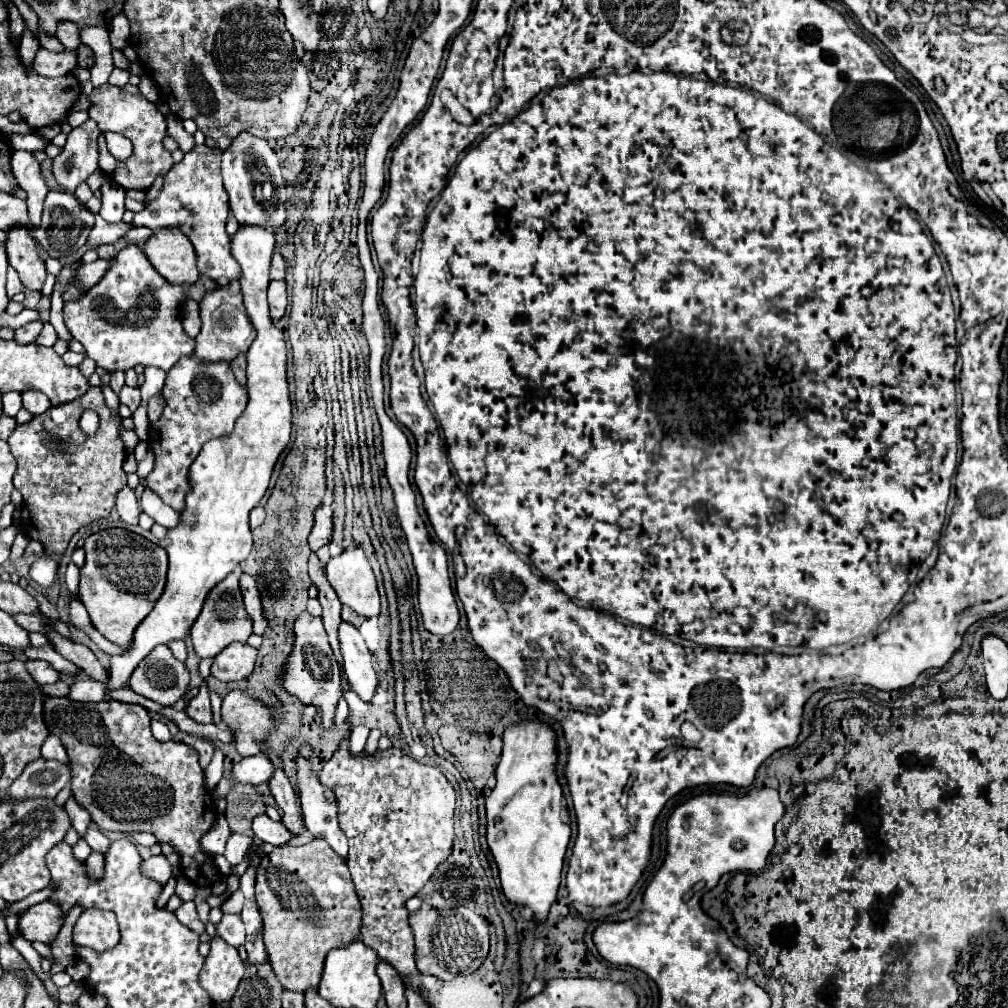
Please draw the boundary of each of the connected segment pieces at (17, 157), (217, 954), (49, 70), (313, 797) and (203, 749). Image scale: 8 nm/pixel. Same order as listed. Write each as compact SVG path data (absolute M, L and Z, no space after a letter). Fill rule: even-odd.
M13 152L11 156L11 172L15 174L19 186L27 194L27 212L31 216L31 230L39 226L41 220L41 210L43 210L43 200L49 192L45 180L41 178L39 172L39 162L33 158L31 152Z
M215 936L211 940L209 956L205 958L199 982L209 992L215 1004L229 1002L243 978L245 964L239 958L237 948L229 946L223 938Z
M39 48L33 60L33 68L41 76L63 76L65 72L73 72L77 68L77 52L69 48L65 48L63 52Z
M297 758L299 770L299 792L301 792L301 812L307 824L307 830L315 838L327 840L337 856L347 860L347 838L337 822L337 804L329 788L323 788L317 774L309 770L309 764L303 758Z
M185 736L183 738L183 742L185 744L189 744L191 748L195 748L197 752L199 752L199 764L201 764L201 768L205 770L207 766L209 766L209 762L211 762L211 758L213 758L213 752L215 752L215 746L209 742L209 740L205 740L205 738L199 738L199 736Z

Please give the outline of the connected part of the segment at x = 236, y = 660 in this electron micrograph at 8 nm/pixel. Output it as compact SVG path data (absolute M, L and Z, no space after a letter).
M231 644L223 652L219 652L211 664L211 676L221 682L243 680L251 674L255 664L257 650L247 644Z

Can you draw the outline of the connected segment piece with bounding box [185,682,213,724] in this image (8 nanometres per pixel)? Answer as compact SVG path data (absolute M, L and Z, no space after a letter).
M205 682L201 684L199 694L189 700L189 704L185 706L185 712L191 716L191 720L195 720L199 724L213 722L213 712L211 712L211 704L209 704L209 690L207 690Z

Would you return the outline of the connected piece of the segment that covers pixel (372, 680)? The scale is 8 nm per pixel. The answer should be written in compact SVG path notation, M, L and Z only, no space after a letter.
M341 620L337 628L339 650L343 656L343 670L353 692L363 700L371 702L377 688L377 672L371 662L371 652L353 624Z

